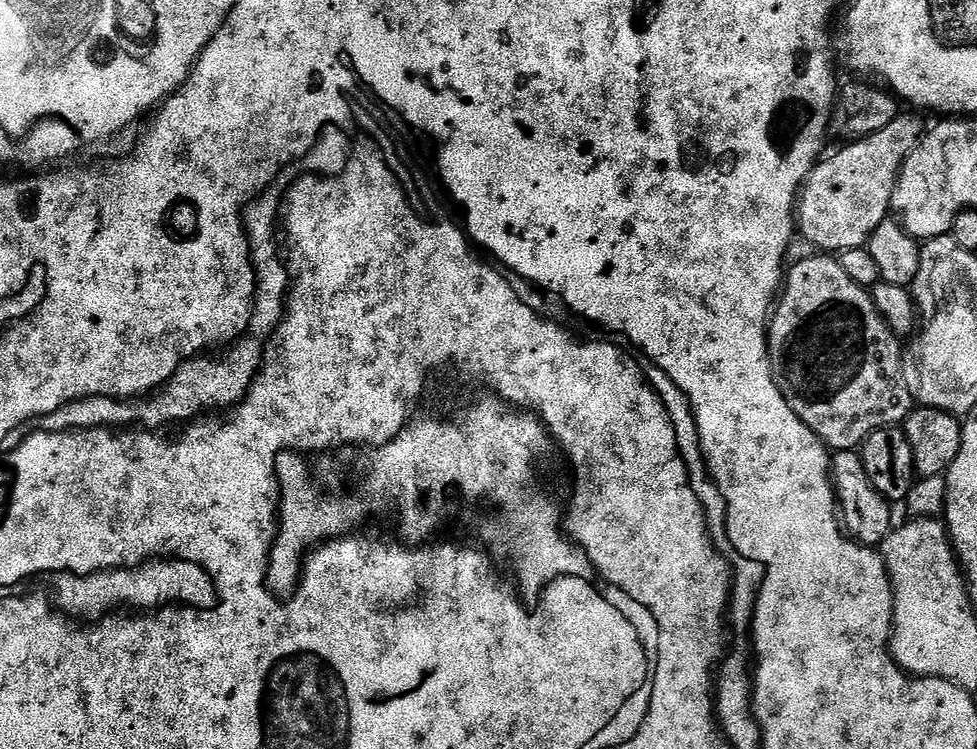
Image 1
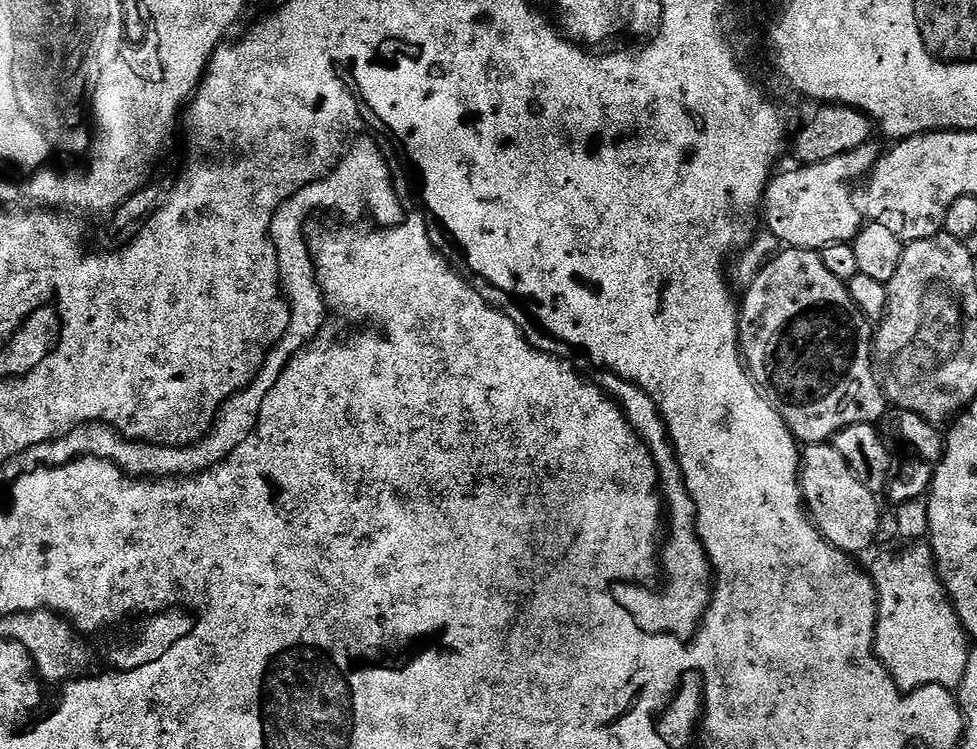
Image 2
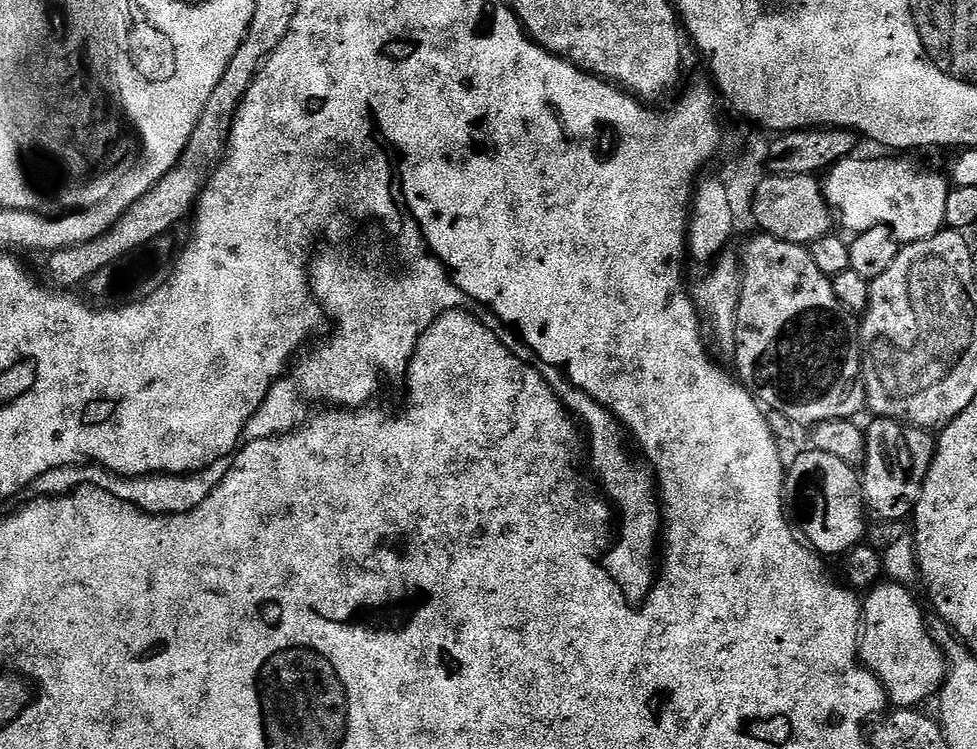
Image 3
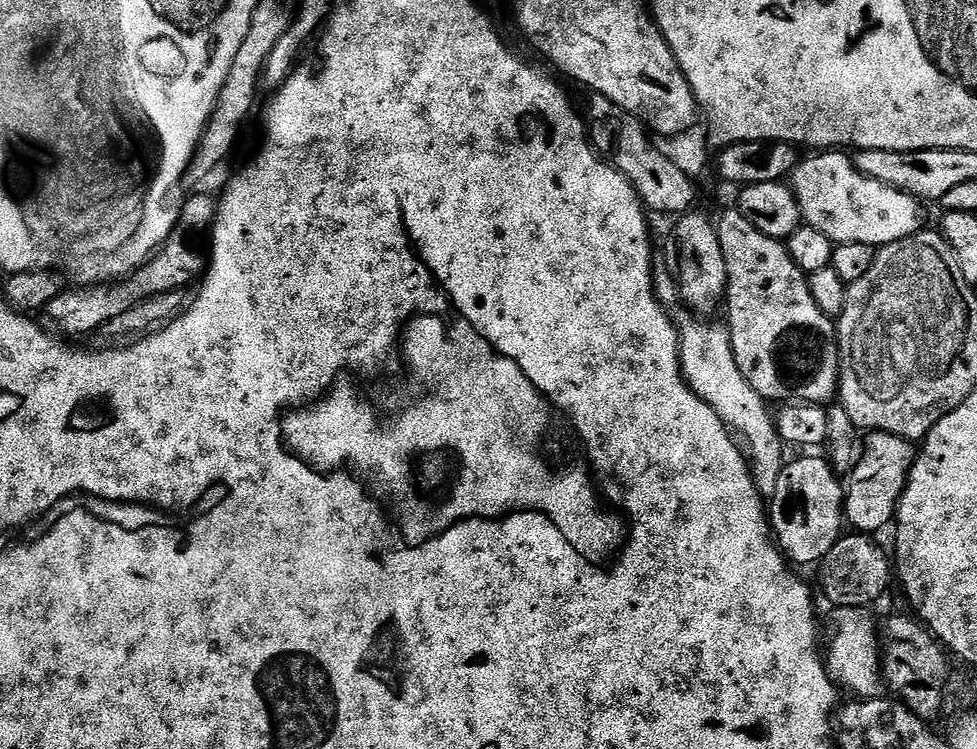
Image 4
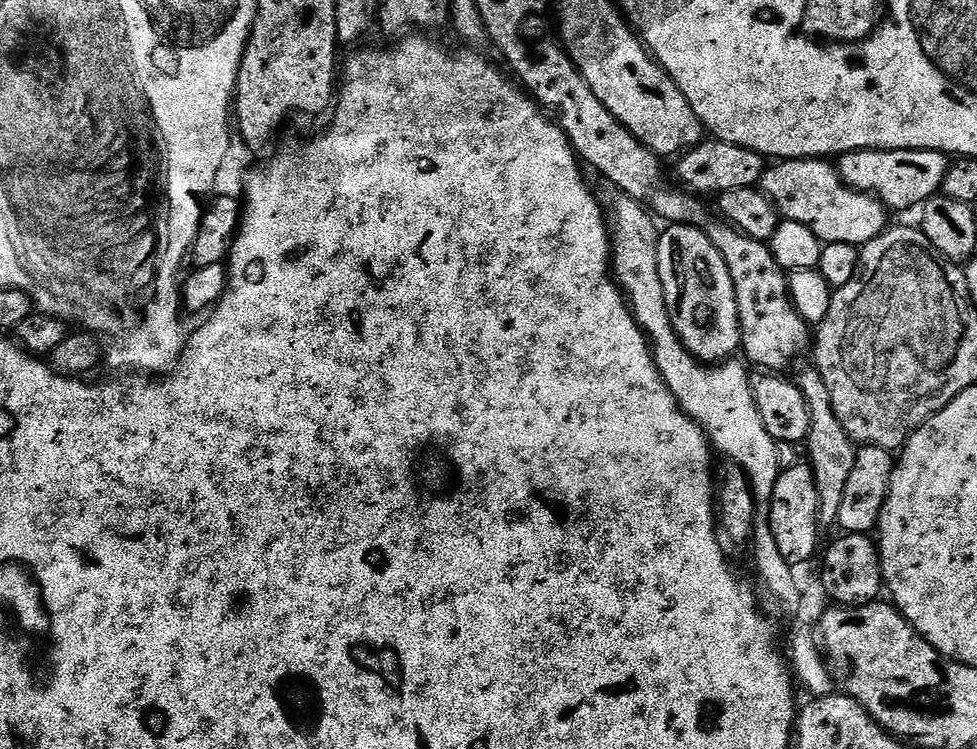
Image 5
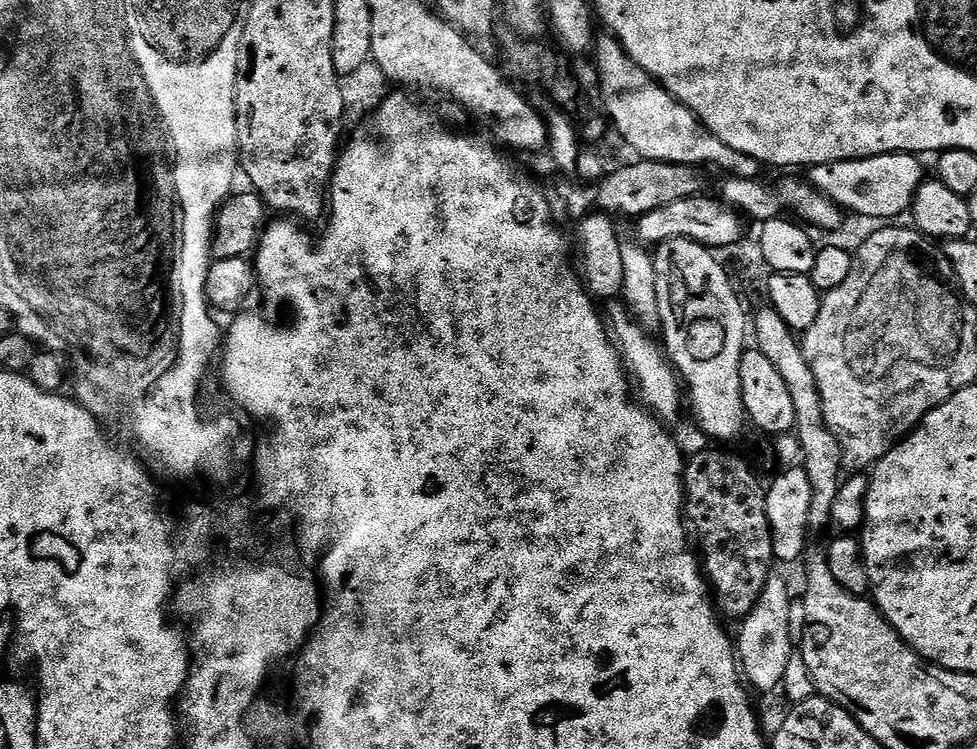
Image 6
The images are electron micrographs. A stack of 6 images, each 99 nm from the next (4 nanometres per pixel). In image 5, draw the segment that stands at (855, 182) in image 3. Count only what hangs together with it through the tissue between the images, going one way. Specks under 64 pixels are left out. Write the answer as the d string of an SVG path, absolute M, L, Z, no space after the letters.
M824 158L781 160L765 169L758 185L772 199L781 217L802 222L818 237L821 244L846 242L863 246L878 238L889 227L889 209L867 192L855 192L840 177L837 165Z

